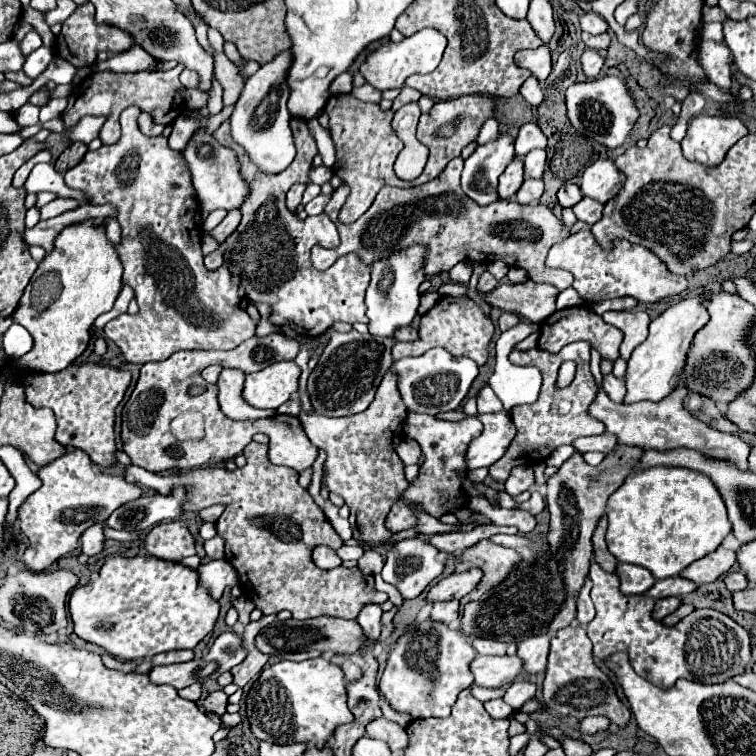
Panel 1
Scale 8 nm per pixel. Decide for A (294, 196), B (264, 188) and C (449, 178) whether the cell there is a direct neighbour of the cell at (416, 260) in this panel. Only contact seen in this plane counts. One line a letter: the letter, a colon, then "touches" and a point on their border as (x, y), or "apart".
A: apart
B: touches (365, 296)
C: touches (405, 247)

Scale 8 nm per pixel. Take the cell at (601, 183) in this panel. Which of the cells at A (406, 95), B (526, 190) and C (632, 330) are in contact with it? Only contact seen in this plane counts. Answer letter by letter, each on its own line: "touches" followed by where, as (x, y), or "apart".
A: apart
B: apart
C: apart

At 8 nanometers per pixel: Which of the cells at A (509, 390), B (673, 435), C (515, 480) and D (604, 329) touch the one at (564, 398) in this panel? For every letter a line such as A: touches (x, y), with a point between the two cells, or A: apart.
A: touches (526, 365)
B: touches (596, 394)
C: touches (516, 466)
D: touches (564, 346)

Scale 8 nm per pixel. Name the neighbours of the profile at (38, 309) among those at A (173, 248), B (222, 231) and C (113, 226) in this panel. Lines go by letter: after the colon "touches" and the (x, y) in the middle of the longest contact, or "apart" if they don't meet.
A: touches (121, 263)
B: apart
C: touches (106, 234)

